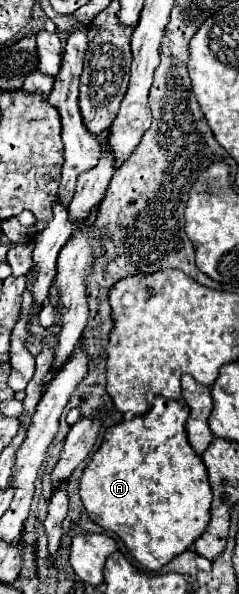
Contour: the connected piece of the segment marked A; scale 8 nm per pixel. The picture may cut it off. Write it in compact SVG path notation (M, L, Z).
M156 397L148 413L122 421L106 431L100 449L80 477L80 499L88 517L102 529L116 533L126 543L132 557L148 571L158 571L194 545L210 521L212 491L208 471L202 457L194 455L194 449L186 439L188 413L186 403Z

